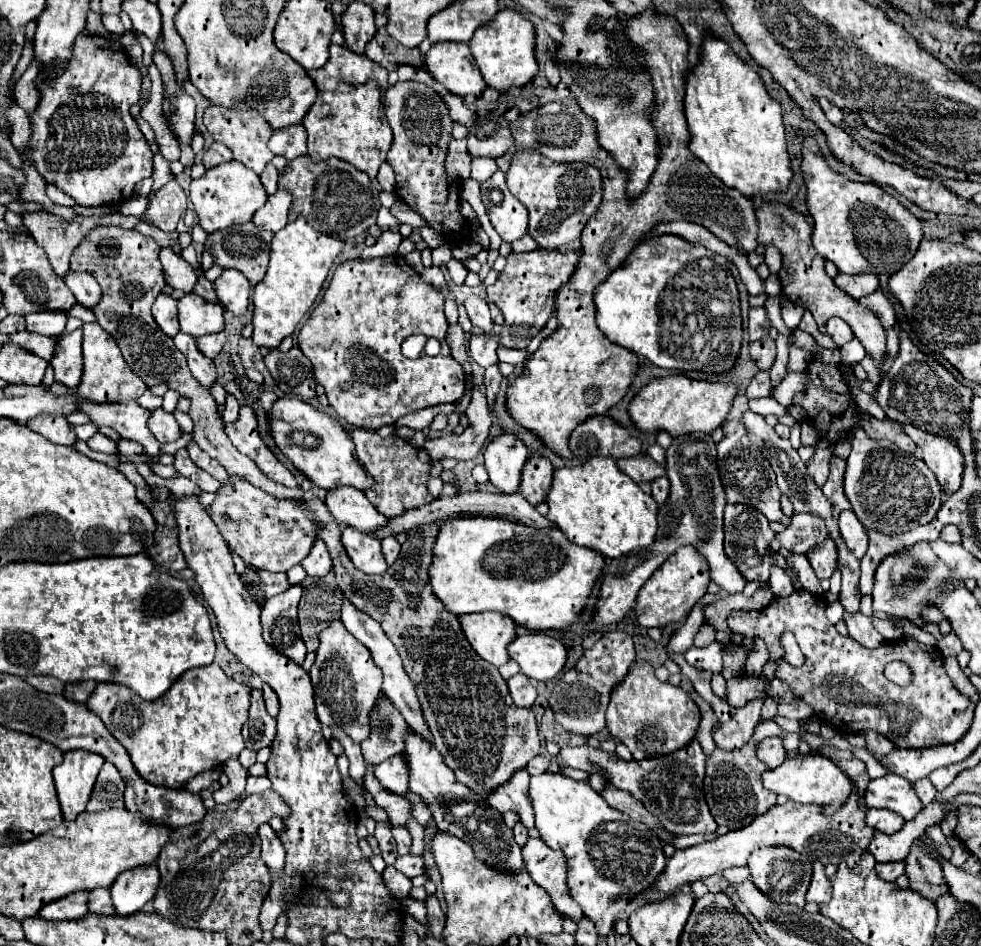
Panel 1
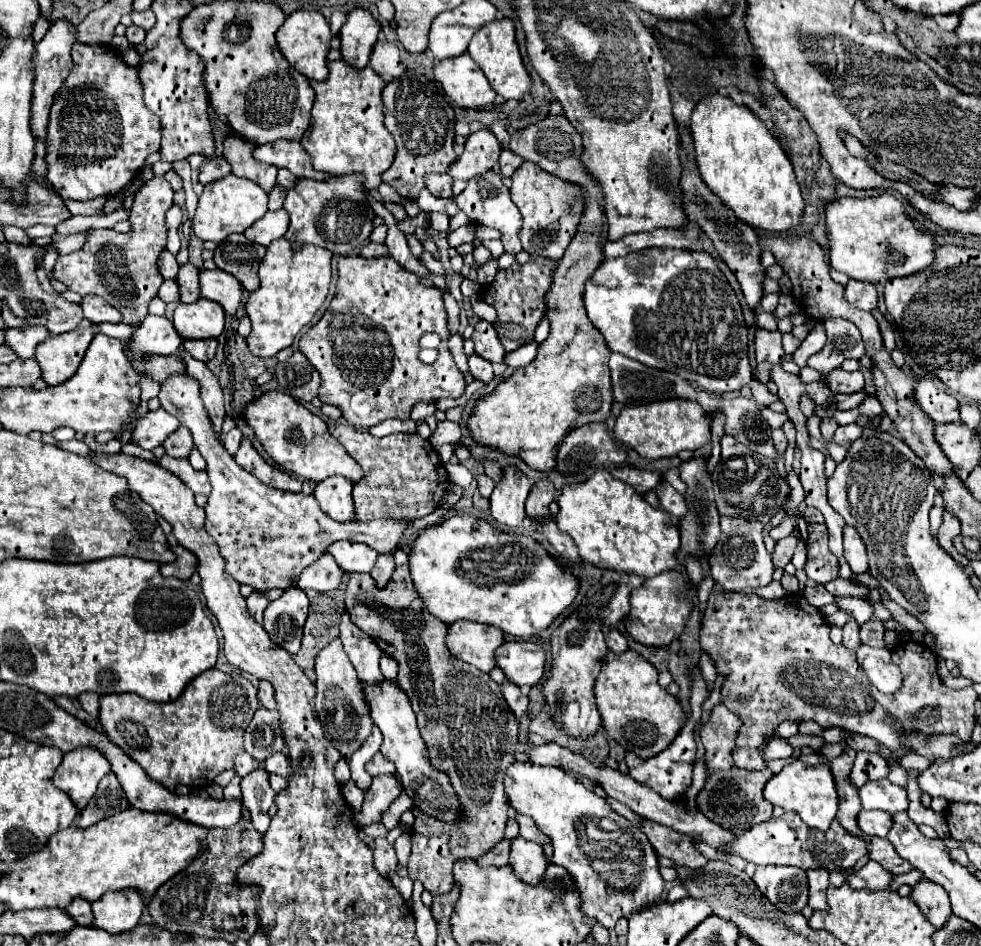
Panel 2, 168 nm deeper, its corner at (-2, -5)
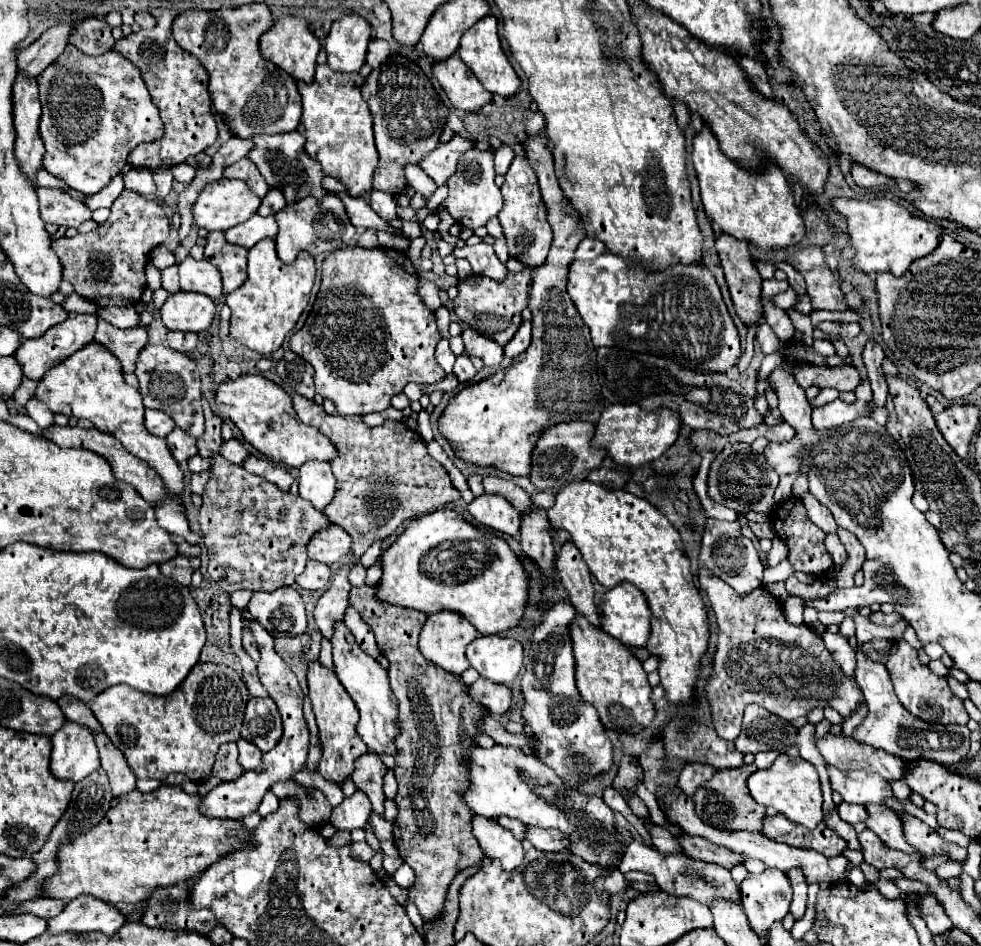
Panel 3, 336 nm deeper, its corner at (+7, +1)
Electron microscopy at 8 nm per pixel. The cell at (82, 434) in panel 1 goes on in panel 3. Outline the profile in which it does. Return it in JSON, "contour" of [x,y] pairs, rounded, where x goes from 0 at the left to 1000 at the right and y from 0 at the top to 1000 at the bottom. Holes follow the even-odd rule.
{"contour":[[[29,423],[29,425],[27,425],[27,433],[29,433],[29,440],[31,440],[37,448],[41,448],[43,452],[55,450],[55,438],[53,438],[45,427],[41,427],[41,425],[37,425],[37,423]]]}

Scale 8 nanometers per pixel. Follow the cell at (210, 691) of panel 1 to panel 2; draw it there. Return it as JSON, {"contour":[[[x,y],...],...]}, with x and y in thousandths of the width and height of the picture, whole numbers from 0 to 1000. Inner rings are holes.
{"contour":[[[211,708],[189,727],[180,742],[174,744],[158,744],[138,734],[109,734],[103,738],[101,763],[105,763],[115,786],[138,803],[158,827],[176,837],[180,829],[189,829],[193,833],[211,833],[217,829],[221,818],[233,814],[240,797],[248,795],[248,776],[262,748],[262,727],[254,719],[238,717],[225,708]]]}

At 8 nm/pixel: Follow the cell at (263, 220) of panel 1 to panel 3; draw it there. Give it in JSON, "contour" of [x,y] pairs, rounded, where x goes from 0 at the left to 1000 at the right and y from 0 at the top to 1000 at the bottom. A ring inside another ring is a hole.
{"contour":[[[259,226],[255,233],[230,243],[230,254],[234,254],[236,258],[245,258],[249,262],[257,262],[261,256],[269,252],[279,252],[281,245],[283,245],[283,239],[277,228]]]}

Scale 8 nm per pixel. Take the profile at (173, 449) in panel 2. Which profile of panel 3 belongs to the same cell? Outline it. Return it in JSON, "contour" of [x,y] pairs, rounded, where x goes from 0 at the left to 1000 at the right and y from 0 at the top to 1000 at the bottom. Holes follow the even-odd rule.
{"contour":[[[177,452],[177,455],[169,461],[169,467],[171,467],[171,474],[173,474],[175,482],[177,482],[181,488],[188,488],[188,486],[196,484],[198,480],[202,480],[200,465],[194,463],[190,457],[186,457],[183,452]]]}

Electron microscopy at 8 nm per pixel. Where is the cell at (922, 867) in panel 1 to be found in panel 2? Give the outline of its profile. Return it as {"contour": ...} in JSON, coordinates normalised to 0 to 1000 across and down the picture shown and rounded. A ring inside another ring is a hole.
{"contour":[[[941,928],[935,937],[931,937],[929,949],[937,958],[941,968],[953,981],[961,981],[971,966],[969,956],[967,956],[967,945],[957,934],[953,934],[949,930]]]}

